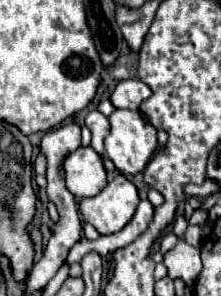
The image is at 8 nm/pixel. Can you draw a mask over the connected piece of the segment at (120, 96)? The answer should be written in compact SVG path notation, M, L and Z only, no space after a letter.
M139 78L133 80L121 80L113 94L111 94L111 104L115 108L129 108L129 110L137 110L139 104L143 100L147 100L151 96L151 88L147 84L143 84Z

